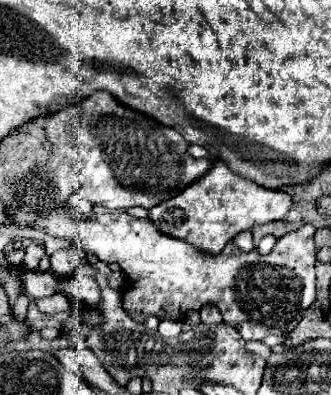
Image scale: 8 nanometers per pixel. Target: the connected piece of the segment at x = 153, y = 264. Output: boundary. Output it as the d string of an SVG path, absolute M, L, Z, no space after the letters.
M57 208L51 216L37 220L33 228L61 236L103 262L117 262L129 286L123 290L123 308L139 322L139 314L155 314L161 320L181 320L187 310L199 310L209 302L221 310L225 324L235 326L247 342L261 342L269 334L291 332L299 322L295 318L315 300L313 224L305 224L281 236L265 256L257 250L241 252L235 242L227 244L221 254L207 254L185 240L159 232L153 220L135 218L125 210L73 220L63 208Z

